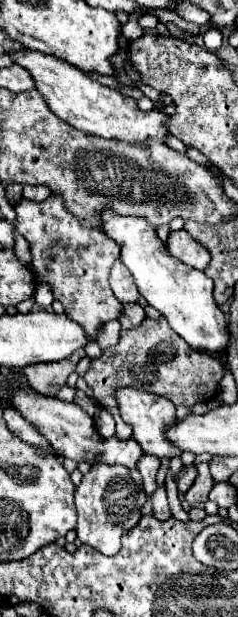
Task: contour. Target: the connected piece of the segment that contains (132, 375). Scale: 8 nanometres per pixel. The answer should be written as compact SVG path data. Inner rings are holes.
M146 318L138 328L122 330L120 342L114 348L102 352L100 358L92 360L84 380L94 392L96 402L102 408L118 408L114 392L118 388L138 388L158 396L166 396L174 406L192 408L196 402L206 402L218 392L222 378L222 366L216 358L192 350L166 322L166 318Z

